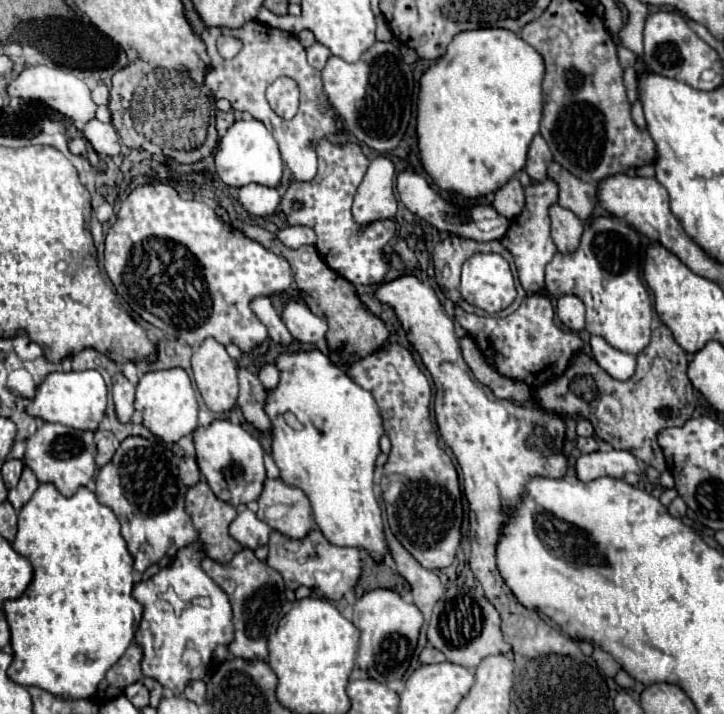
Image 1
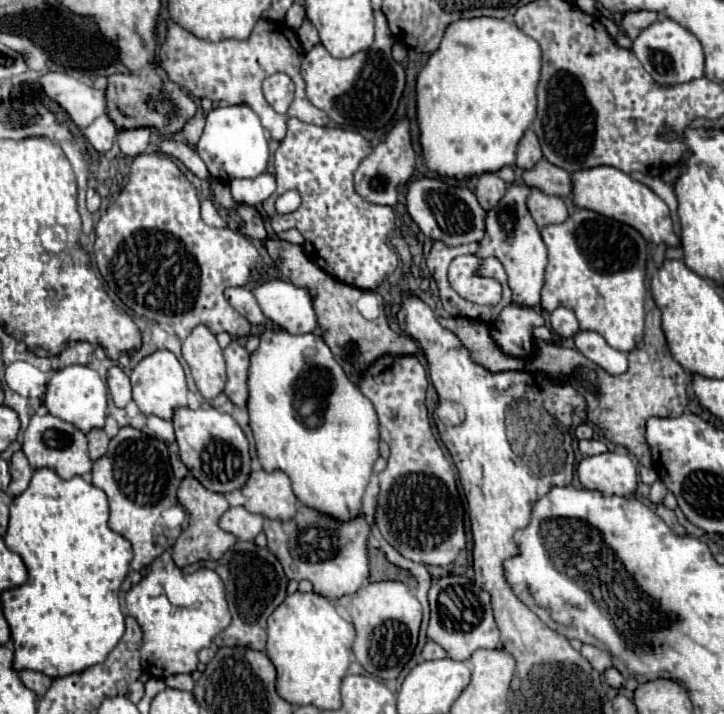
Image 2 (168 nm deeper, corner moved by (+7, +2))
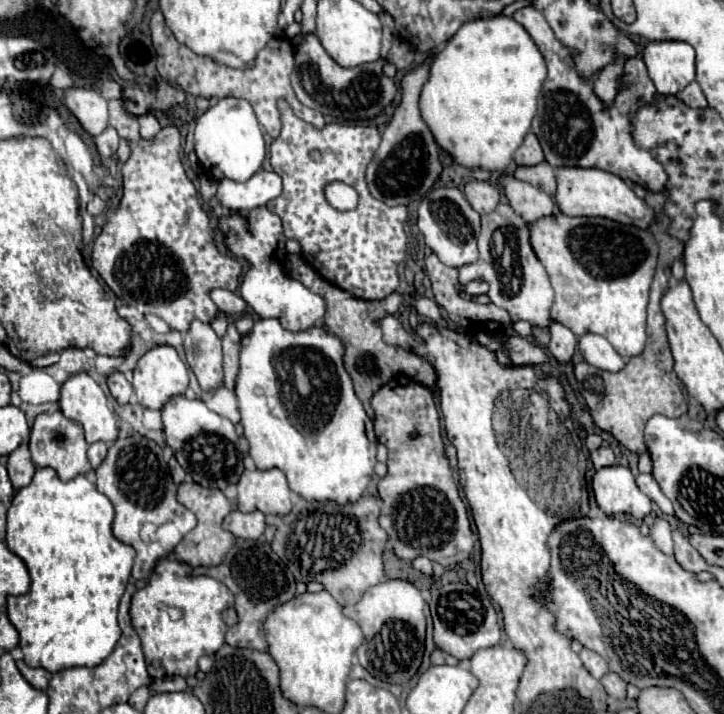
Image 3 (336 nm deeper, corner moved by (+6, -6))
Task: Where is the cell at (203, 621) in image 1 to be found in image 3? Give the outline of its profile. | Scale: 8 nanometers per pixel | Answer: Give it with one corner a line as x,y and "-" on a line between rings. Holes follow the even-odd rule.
173,557
159,559
147,585
143,589
139,589
131,599
131,609
129,609
131,623
137,631
137,635
141,637
147,671
153,679
167,677
167,675
181,675
181,677
195,675
199,671
199,667
197,667
199,657
215,655
217,649
225,643
227,625
223,623
221,615
225,609
233,607
231,591
227,591
227,587
223,587
223,583
219,583
211,577
189,577
189,571
191,571
191,567
175,561

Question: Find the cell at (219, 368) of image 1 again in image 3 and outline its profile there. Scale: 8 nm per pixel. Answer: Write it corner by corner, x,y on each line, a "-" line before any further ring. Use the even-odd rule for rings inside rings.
193,321
185,333
185,355
203,391
223,385
223,353
221,339
209,323

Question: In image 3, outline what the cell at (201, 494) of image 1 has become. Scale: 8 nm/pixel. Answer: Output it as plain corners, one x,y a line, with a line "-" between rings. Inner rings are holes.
183,481
179,485
177,499
181,505
185,505
189,511
195,513
197,527
193,531
189,531
183,537
183,541
175,547
175,559
181,563
187,563
191,567
219,565
223,561
223,557
227,555
227,551
235,545
235,537
221,527
223,519
231,513
231,505
229,505
227,497
221,491
211,491
211,489
199,487
195,481

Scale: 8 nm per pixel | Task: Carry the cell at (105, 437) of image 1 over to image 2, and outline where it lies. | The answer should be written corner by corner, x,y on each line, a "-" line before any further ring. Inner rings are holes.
92,429
90,433
88,433
88,453
90,453
90,459
92,461
96,461
96,459
100,459
104,453
106,453
106,449
108,449
108,435
104,433
104,429

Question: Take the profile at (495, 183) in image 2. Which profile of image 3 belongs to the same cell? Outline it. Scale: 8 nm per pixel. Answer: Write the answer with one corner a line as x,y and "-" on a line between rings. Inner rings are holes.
469,181
465,185
465,195
471,207
481,215
491,213
499,205
499,199
501,199
499,189
487,181

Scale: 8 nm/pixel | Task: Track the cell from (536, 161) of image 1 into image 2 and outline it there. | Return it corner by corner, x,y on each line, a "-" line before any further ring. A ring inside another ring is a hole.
528,129
524,133
524,137
518,143
518,151
516,151
516,165
520,169
532,169
538,161
542,159
542,151
540,151
540,143
538,137
534,135
532,129

